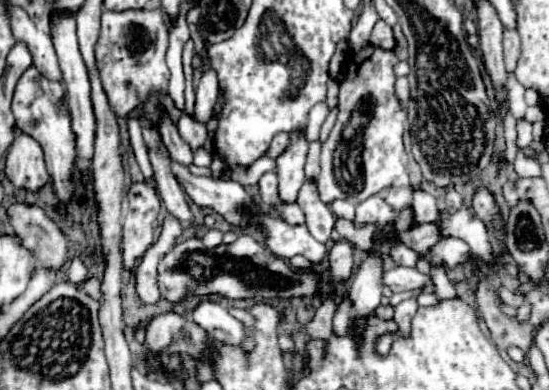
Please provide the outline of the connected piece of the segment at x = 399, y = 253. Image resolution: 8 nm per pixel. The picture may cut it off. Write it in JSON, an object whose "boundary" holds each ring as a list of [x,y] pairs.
{"boundary":[[[402,242],[396,244],[396,246],[390,250],[390,256],[392,256],[392,260],[394,260],[396,264],[408,266],[408,268],[414,268],[416,262],[418,262],[418,258],[420,258],[420,254],[416,254],[412,248],[404,246]]]}

